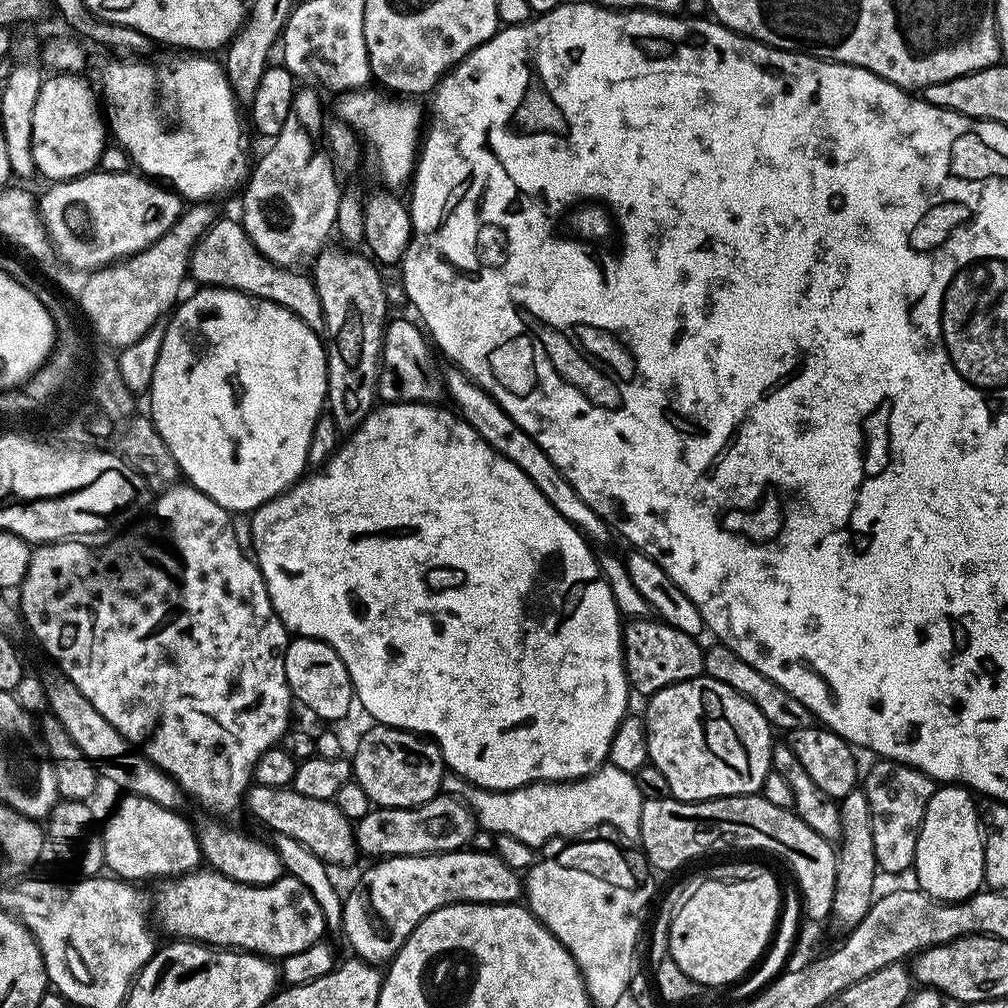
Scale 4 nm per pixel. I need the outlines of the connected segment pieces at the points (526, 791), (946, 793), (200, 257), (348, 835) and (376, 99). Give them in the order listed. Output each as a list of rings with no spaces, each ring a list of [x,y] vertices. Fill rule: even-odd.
[[[605,763],[581,780],[527,784],[508,792],[470,786],[467,780],[455,774],[445,775],[442,788],[448,794],[462,794],[464,803],[471,808],[477,825],[483,831],[485,828],[488,832],[509,836],[528,848],[543,849],[548,841],[557,838],[580,838],[583,832],[600,828],[603,824],[617,828],[628,839],[625,841],[636,842],[640,838],[644,795],[638,790],[633,773],[618,770],[610,763]]]
[[[941,785],[940,787],[937,787],[935,794],[930,798],[930,802],[927,803],[926,814],[923,816],[922,830],[919,831],[918,845],[915,846],[915,862],[912,867],[912,874],[915,874],[916,876],[917,881],[915,880],[915,883],[917,884],[917,887],[920,888],[921,891],[927,893],[928,896],[934,897],[935,900],[944,903],[956,903],[973,896],[983,887],[984,870],[985,850],[983,829],[980,827],[979,809],[975,797],[971,794],[969,789],[961,785]]]
[[[217,219],[201,236],[198,243],[192,248],[192,256],[188,260],[188,270],[191,279],[196,279],[197,285],[206,288],[233,288],[239,292],[245,292],[251,296],[257,296],[263,300],[274,302],[290,314],[302,318],[306,326],[315,332],[324,332],[324,315],[322,314],[322,302],[318,298],[316,282],[311,275],[303,271],[283,268],[274,262],[270,262],[250,242],[243,223],[239,219]]]
[[[253,783],[246,793],[247,808],[258,823],[269,828],[269,833],[286,834],[286,838],[302,842],[306,850],[318,854],[329,866],[352,864],[358,857],[353,821],[348,820],[333,801],[306,798],[306,794],[298,794],[291,786],[279,788]]]
[[[368,91],[343,95],[339,99],[342,101],[338,104],[337,115],[358,131],[366,142],[368,140],[376,158],[378,172],[385,182],[383,185],[396,190],[403,183],[405,185],[415,171],[424,117],[417,101],[390,96],[381,98],[378,93]]]

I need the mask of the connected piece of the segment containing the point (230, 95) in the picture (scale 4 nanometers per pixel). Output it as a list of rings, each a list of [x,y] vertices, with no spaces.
[[[172,55],[176,56],[164,56],[161,60],[116,58],[101,70],[99,91],[103,103],[108,103],[106,124],[111,135],[116,135],[115,143],[128,153],[131,163],[143,175],[167,182],[185,201],[208,202],[213,199],[211,196],[220,196],[235,184],[243,185],[249,175],[250,160],[248,164],[248,152],[244,149],[246,120],[240,117],[242,108],[228,82],[227,71],[221,65],[219,68],[211,55]]]

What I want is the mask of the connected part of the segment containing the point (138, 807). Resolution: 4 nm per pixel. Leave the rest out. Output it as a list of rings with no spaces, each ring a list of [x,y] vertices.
[[[124,794],[119,798],[116,809],[102,824],[104,863],[113,877],[129,882],[155,881],[157,878],[182,876],[201,867],[197,829],[192,829],[180,817],[179,811],[158,806],[158,802],[150,802],[150,798],[141,796]]]

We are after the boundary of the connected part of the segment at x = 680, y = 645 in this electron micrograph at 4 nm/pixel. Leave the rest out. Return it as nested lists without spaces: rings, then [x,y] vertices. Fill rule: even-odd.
[[[632,618],[623,625],[624,668],[628,671],[628,682],[633,693],[641,692],[644,698],[650,697],[658,690],[683,680],[701,675],[704,670],[704,648],[695,636],[686,634],[674,626],[665,624],[659,618]]]

